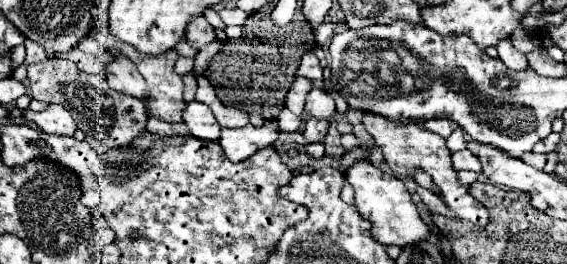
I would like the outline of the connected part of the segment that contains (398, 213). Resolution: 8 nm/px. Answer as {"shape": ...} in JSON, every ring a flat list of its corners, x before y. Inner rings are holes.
{"shape":[[360,160,356,164,352,164,346,172,346,182,354,188,356,192,356,208,358,212,370,220,372,224,372,236,384,244,384,246,400,246,404,248,406,244,416,244,424,238,430,236,430,228,428,224,420,218,416,204,412,202,412,196,408,192,408,188,404,186,404,182,400,182,398,178,382,172,380,168,376,168,374,164,370,164,368,160]]}

